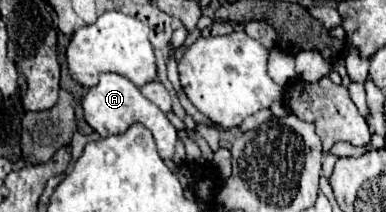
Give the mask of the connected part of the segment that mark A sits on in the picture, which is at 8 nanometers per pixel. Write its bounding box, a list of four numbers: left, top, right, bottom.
[82,73,176,159]

